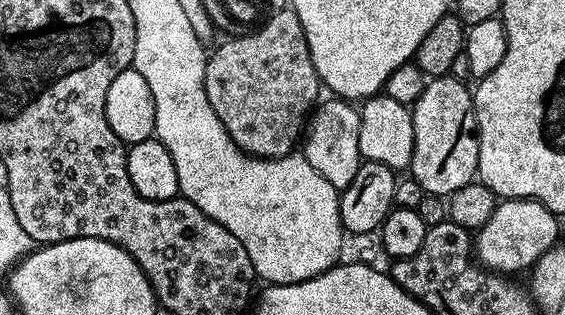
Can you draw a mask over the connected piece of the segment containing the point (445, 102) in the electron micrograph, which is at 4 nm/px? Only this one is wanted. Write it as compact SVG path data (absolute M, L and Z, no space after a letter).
M451 76L433 78L425 85L422 96L410 107L414 124L414 148L410 174L424 189L425 195L447 196L474 181L478 174L480 136L476 133L476 99L467 81Z

